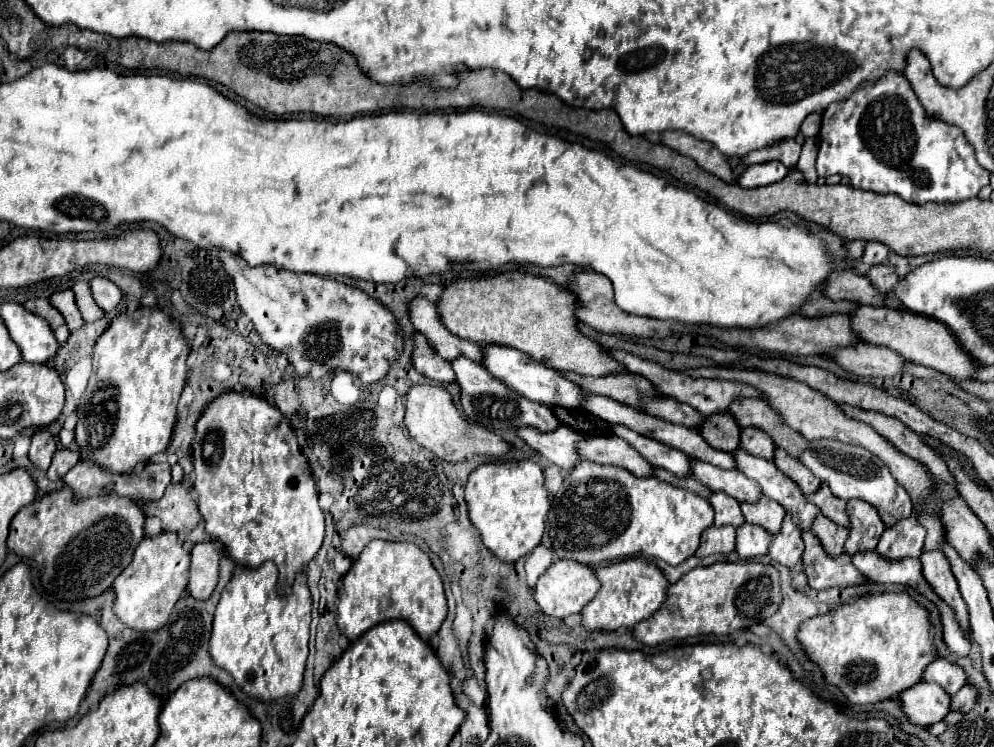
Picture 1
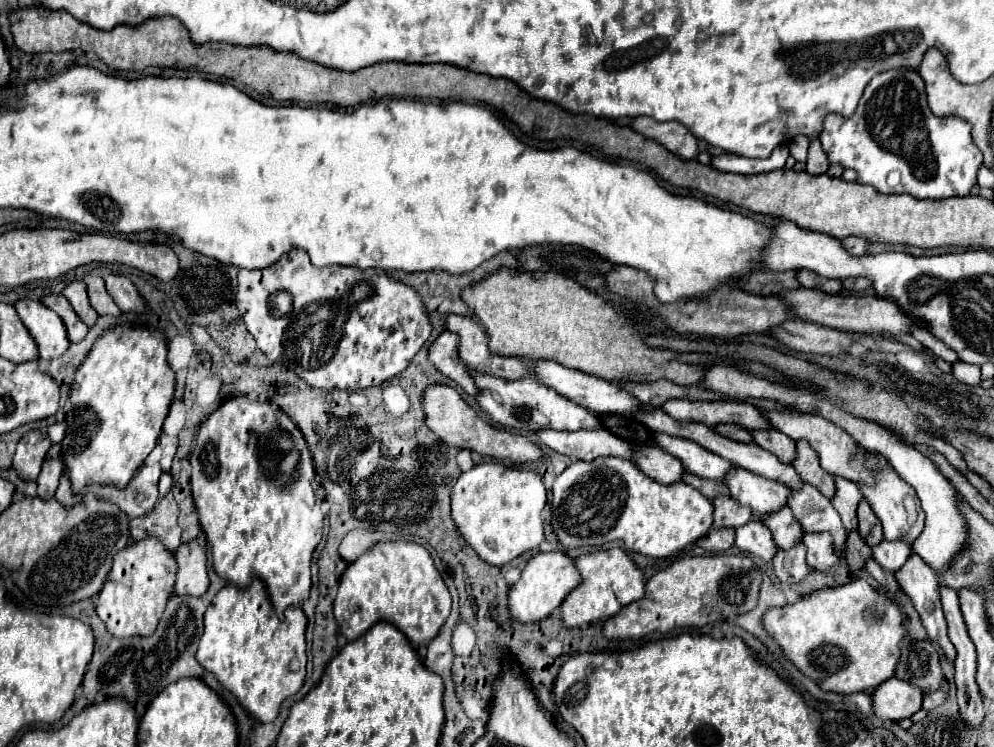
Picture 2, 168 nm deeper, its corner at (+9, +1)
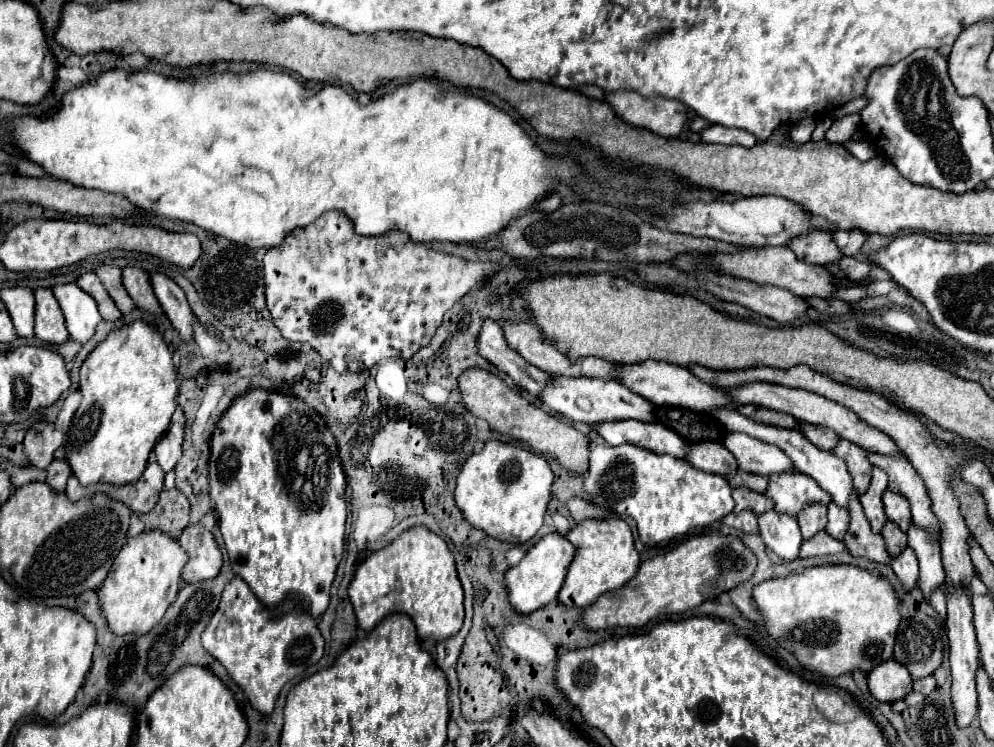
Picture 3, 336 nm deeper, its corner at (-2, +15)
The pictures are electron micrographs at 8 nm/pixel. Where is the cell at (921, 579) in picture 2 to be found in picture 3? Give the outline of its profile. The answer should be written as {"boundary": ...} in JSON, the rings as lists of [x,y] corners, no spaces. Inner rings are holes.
{"boundary":[[[948,581],[942,583],[942,591],[946,595],[946,631],[948,631],[948,643],[950,643],[950,667],[952,667],[952,703],[956,709],[956,723],[960,727],[968,727],[978,709],[976,709],[976,667],[978,667],[978,641],[972,625],[972,605],[970,605],[970,587],[966,585],[948,585]]]}

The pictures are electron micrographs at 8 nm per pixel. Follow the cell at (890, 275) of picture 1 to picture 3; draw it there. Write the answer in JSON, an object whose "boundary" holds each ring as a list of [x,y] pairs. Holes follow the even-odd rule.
{"boundary":[[[842,257],[840,261],[840,269],[852,279],[852,281],[862,281],[864,277],[870,275],[870,263],[856,259],[856,257]]]}

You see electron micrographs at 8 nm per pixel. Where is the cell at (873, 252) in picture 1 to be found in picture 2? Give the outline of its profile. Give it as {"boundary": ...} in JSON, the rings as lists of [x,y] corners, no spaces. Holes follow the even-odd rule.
{"boundary":[[[847,237],[841,241],[841,245],[845,247],[847,253],[851,255],[865,255],[865,247],[867,247],[867,241],[861,239],[861,237]]]}

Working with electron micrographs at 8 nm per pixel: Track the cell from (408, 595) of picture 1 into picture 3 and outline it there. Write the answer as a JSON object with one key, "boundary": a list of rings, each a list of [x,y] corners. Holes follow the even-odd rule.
{"boundary":[[[414,525],[400,533],[390,545],[370,553],[354,573],[348,587],[358,625],[364,631],[374,629],[386,615],[404,613],[408,615],[420,639],[442,641],[460,631],[464,621],[462,607],[462,583],[456,573],[454,555],[440,539],[424,525]]]}

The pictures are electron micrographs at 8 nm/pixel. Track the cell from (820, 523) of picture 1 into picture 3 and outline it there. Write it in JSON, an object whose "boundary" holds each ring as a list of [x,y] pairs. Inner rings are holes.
{"boundary":[[[892,521],[884,523],[880,535],[882,535],[884,543],[886,543],[886,549],[888,549],[888,555],[890,557],[896,557],[904,549],[904,545],[906,545],[906,533],[902,533],[898,529],[898,525],[892,523]]]}

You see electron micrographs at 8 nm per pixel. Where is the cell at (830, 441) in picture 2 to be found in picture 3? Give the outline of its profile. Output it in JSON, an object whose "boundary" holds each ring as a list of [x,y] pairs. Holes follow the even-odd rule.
{"boundary":[[[868,453],[868,461],[872,465],[880,467],[882,471],[888,473],[888,489],[894,493],[900,493],[902,497],[908,499],[910,511],[912,511],[912,521],[920,527],[934,527],[940,535],[940,525],[930,511],[930,499],[926,495],[926,487],[912,469],[912,465],[904,457],[884,457],[882,453]]]}

